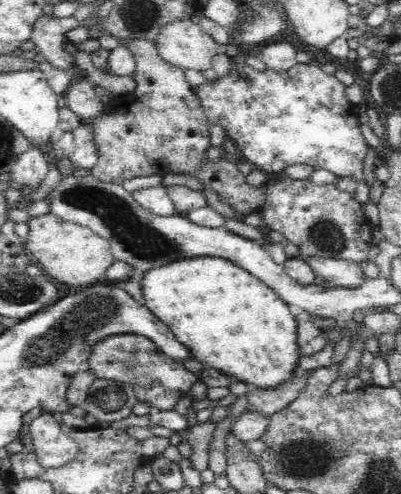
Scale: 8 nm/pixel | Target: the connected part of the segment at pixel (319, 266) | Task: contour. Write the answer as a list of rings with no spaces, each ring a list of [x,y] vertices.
[[[303,254],[298,257],[313,270],[316,277],[328,282],[331,288],[355,289],[367,280],[367,276],[363,274],[363,266],[357,262],[319,256],[305,257]]]

